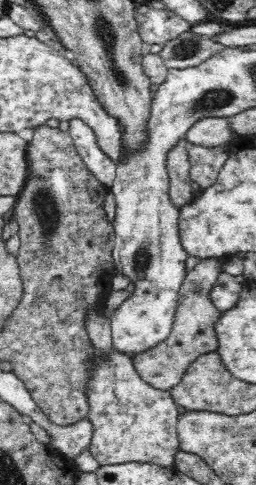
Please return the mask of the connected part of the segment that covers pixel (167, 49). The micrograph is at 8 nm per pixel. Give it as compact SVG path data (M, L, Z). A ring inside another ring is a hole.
M190 31L177 36L176 40L167 42L163 47L159 56L168 69L199 66L225 48L209 35L197 35Z

